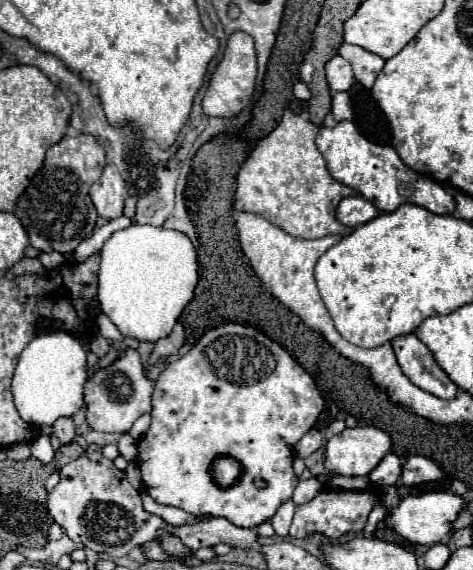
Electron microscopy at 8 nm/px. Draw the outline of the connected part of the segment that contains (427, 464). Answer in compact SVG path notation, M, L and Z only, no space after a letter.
M414 455L414 457L404 461L404 465L402 465L402 479L400 481L402 481L402 485L412 487L412 485L418 485L418 483L438 481L442 475L444 475L442 469L432 459Z

